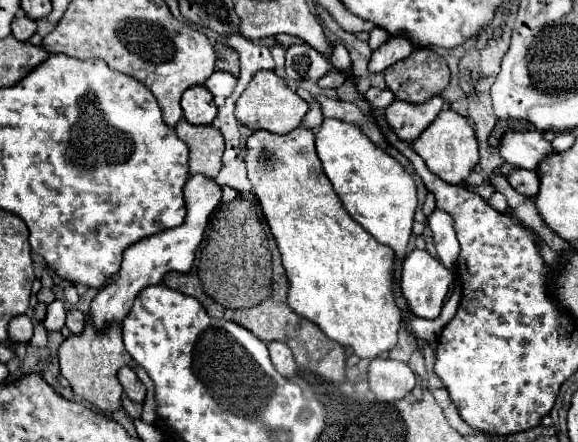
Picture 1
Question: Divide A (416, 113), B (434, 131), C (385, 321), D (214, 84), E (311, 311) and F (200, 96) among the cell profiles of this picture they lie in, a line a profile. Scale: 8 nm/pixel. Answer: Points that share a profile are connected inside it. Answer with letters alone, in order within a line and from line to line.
A
B
C E
D
F

